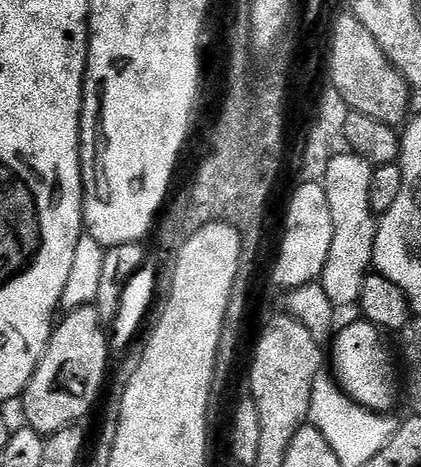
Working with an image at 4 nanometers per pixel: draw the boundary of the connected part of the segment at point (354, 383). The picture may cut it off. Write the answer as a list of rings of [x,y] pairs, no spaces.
[[[360,318],[357,319],[357,324],[348,324],[344,329],[341,330],[340,333],[336,336],[336,345],[333,346],[332,352],[330,348],[330,364],[333,364],[336,367],[336,372],[334,371],[335,379],[338,381],[341,388],[344,389],[344,392],[351,398],[352,400],[357,400],[360,405],[364,408],[369,408],[372,412],[379,412],[381,414],[391,413],[393,410],[392,407],[396,404],[396,372],[398,376],[398,368],[392,365],[392,356],[388,353],[388,348],[384,345],[384,339],[386,339],[385,333],[381,331],[381,329],[375,328],[372,324],[369,324],[367,320]]]

